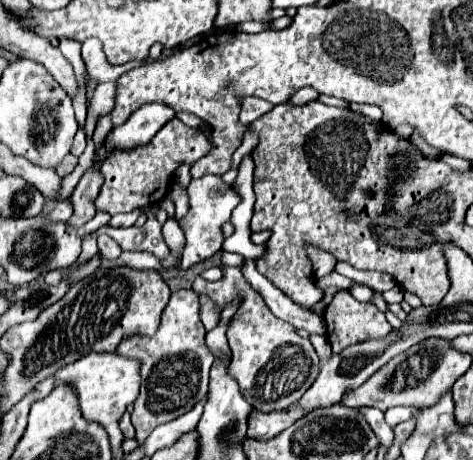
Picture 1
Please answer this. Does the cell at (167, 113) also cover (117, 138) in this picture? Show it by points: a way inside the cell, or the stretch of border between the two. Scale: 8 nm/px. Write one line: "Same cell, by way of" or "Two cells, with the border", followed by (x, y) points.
Same cell, by way of (139, 117)

